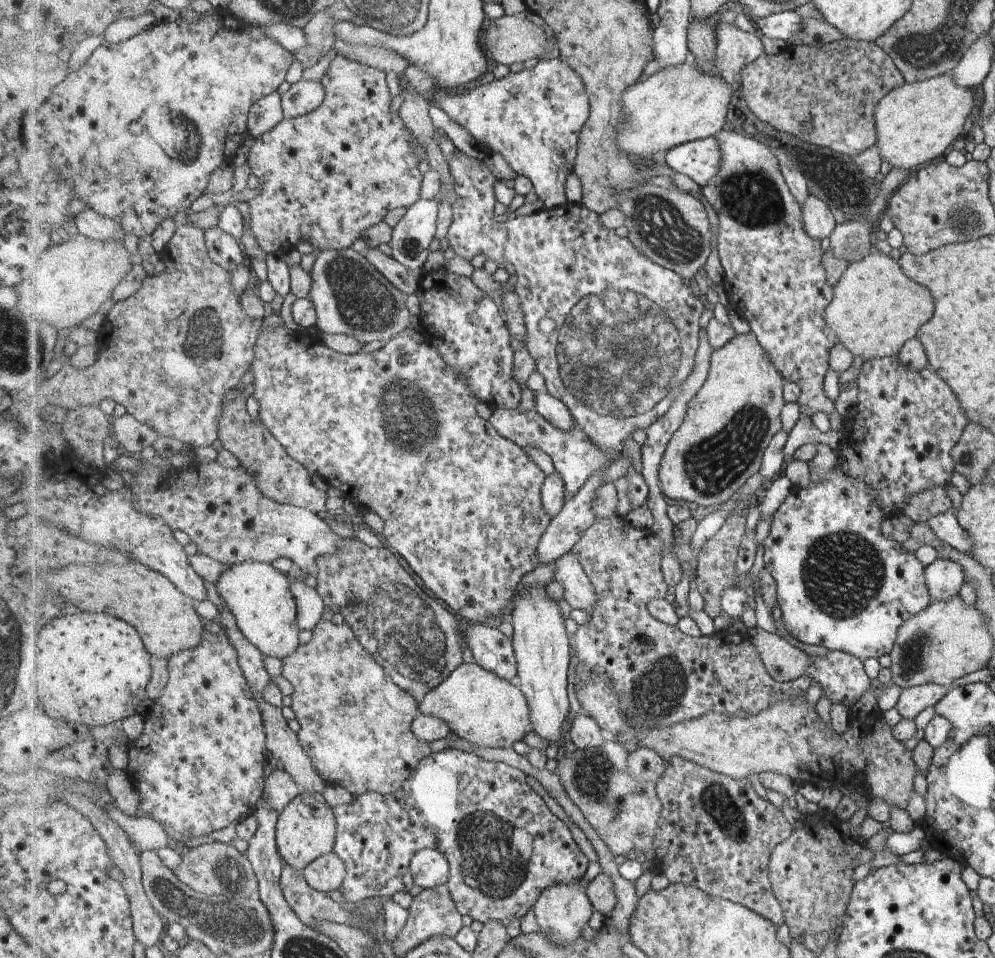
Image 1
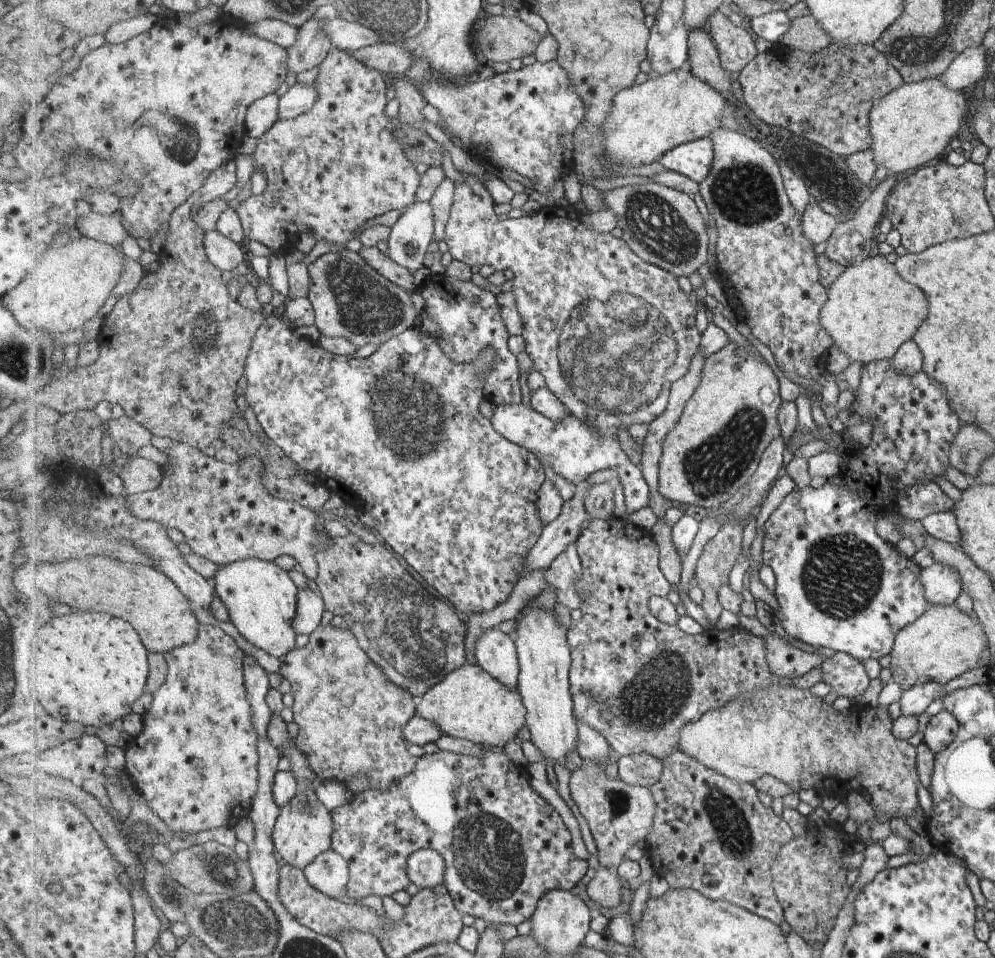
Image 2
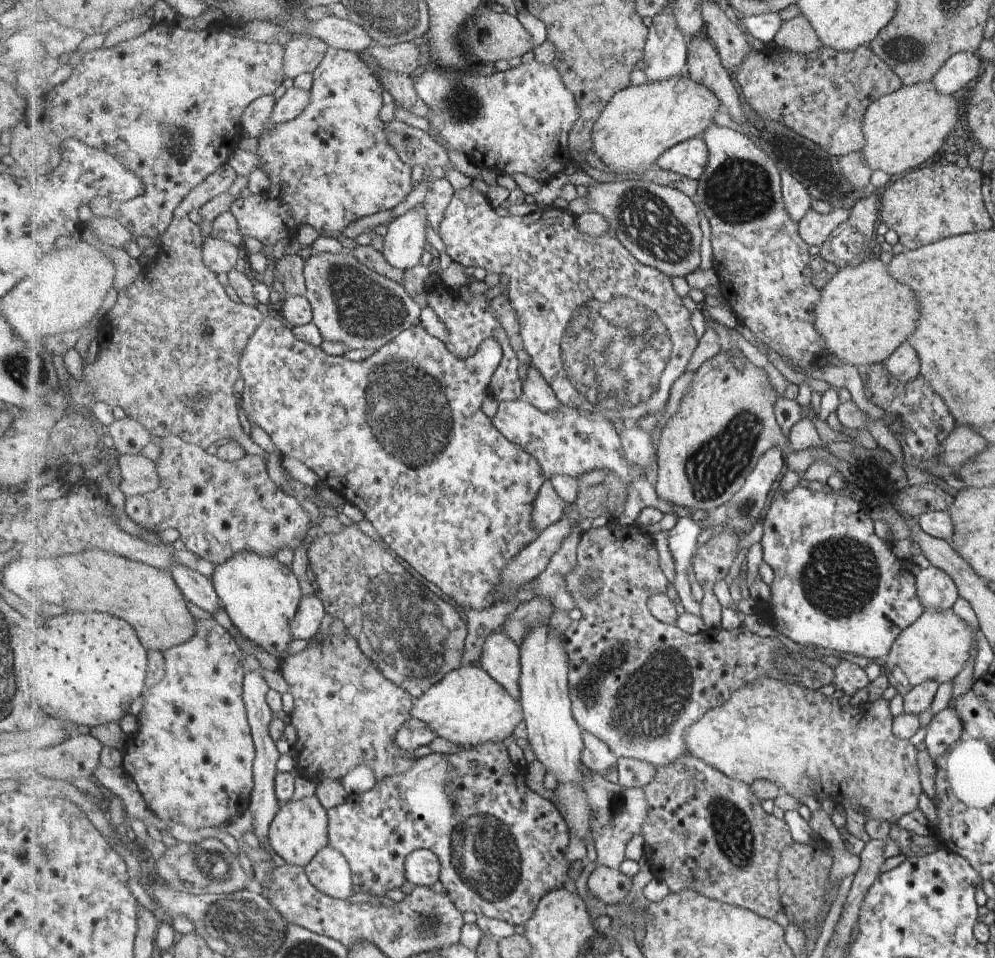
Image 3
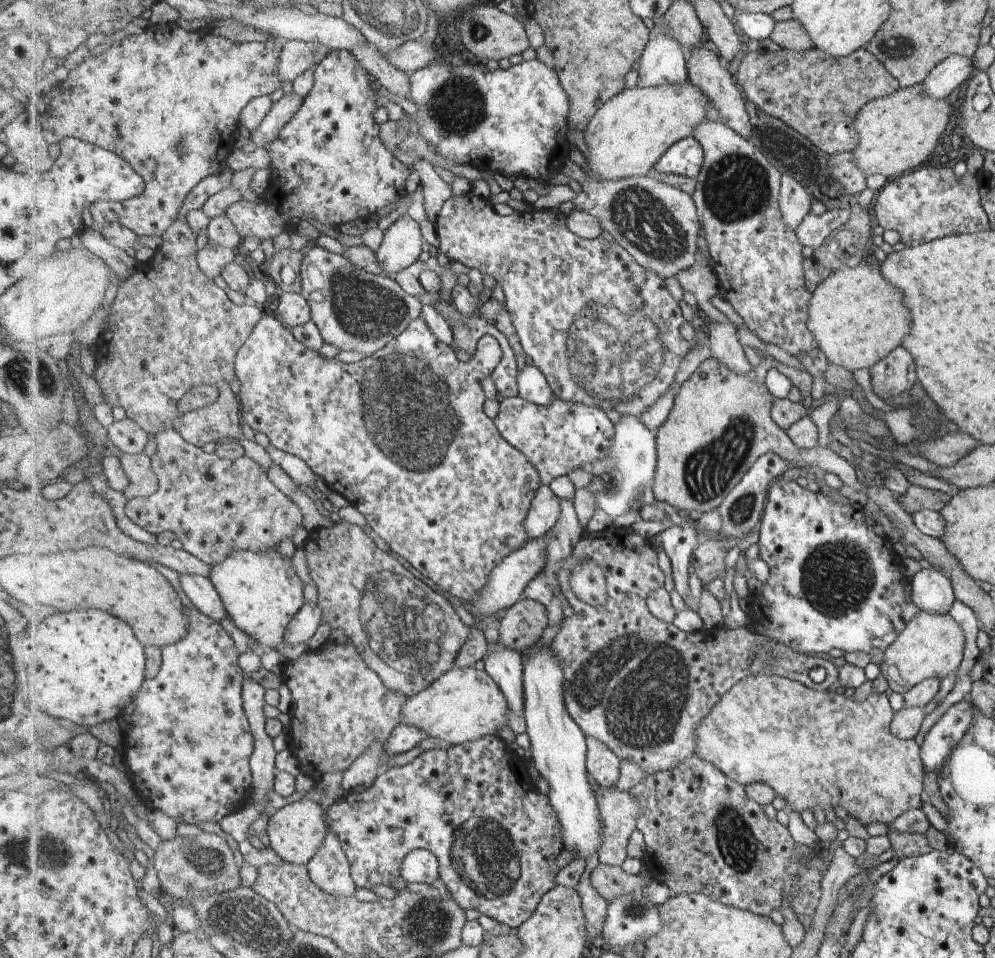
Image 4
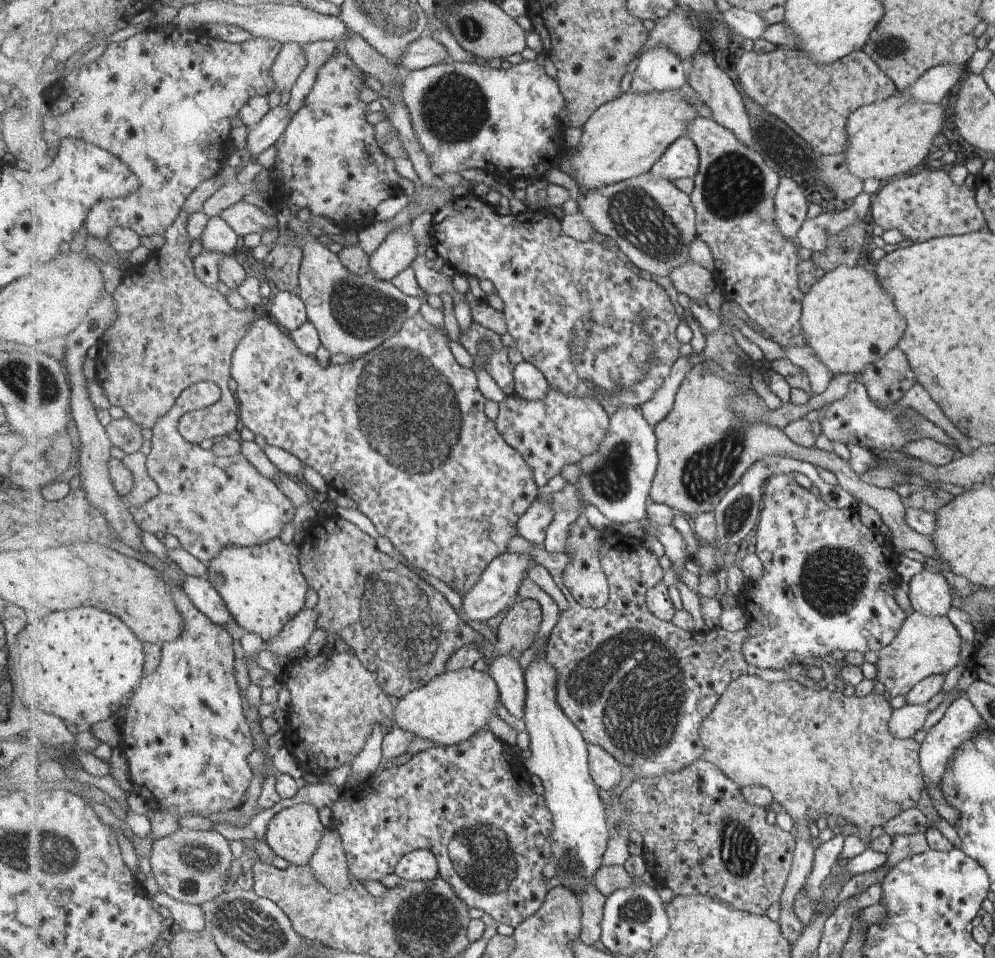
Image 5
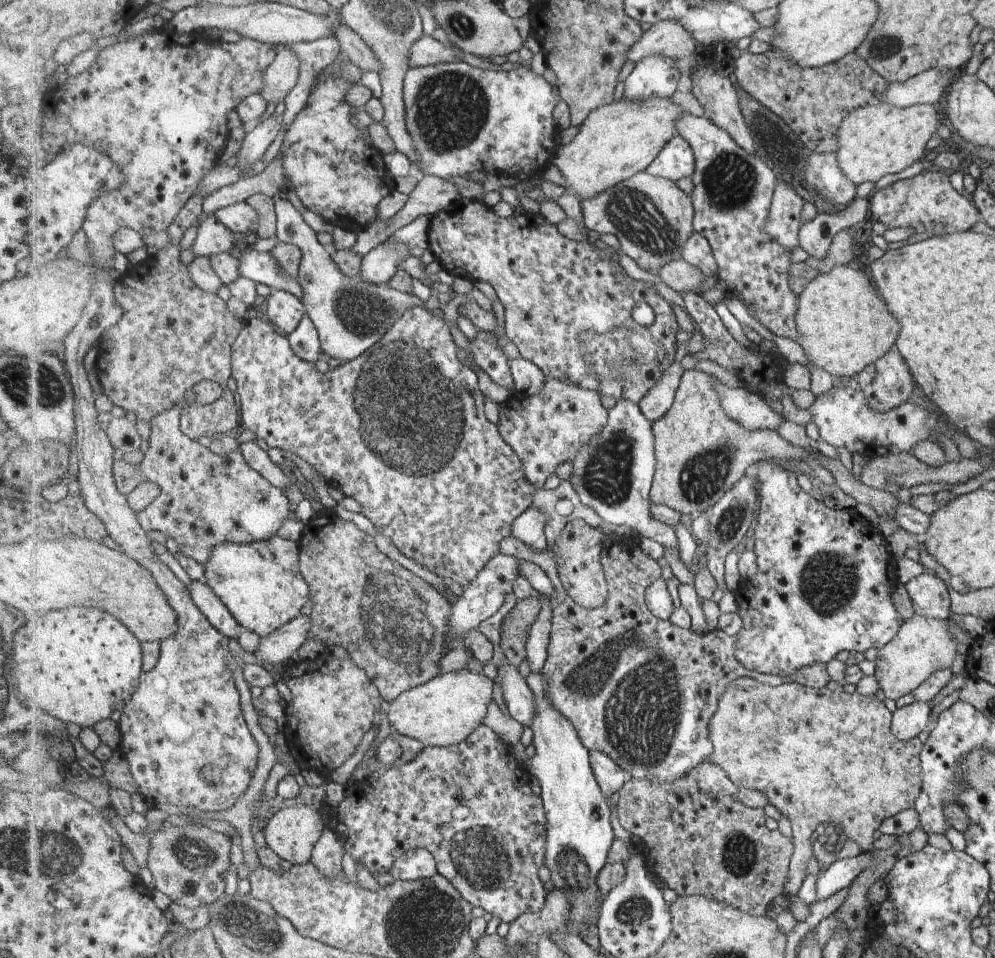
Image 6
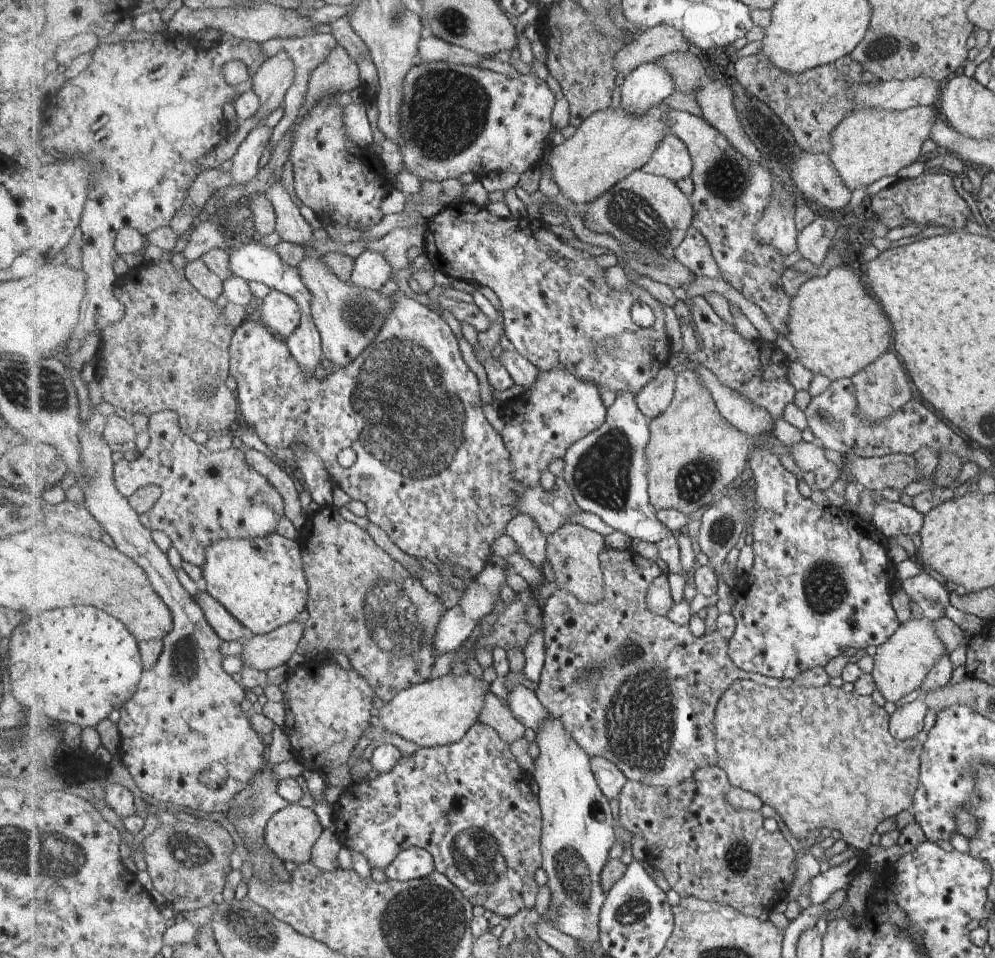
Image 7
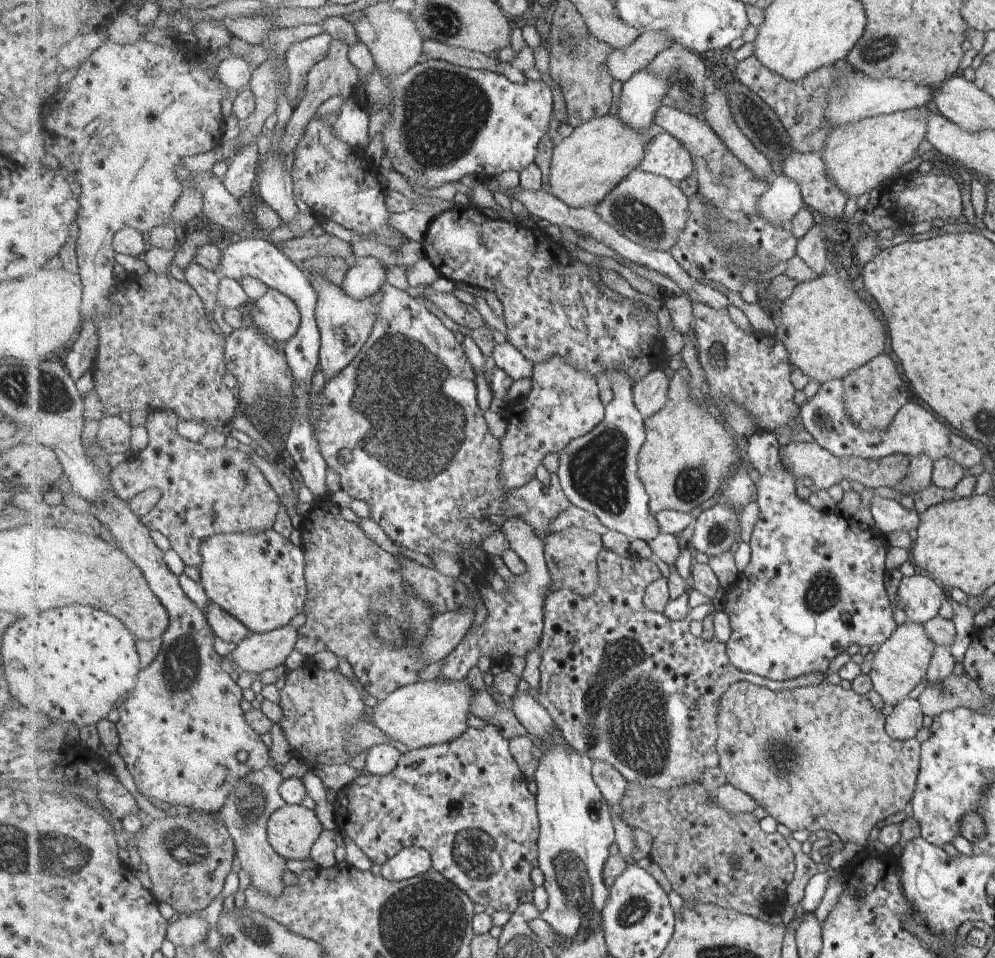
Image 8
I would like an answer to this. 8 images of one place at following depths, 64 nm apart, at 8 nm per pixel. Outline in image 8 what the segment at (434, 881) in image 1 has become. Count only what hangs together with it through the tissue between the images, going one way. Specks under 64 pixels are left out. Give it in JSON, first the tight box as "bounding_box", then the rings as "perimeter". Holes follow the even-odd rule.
{"bounding_box":[381,846,432,881],"perimeter":[[[417,846],[403,849],[381,866],[382,876],[389,881],[410,880],[428,874],[432,870],[431,854]]]}

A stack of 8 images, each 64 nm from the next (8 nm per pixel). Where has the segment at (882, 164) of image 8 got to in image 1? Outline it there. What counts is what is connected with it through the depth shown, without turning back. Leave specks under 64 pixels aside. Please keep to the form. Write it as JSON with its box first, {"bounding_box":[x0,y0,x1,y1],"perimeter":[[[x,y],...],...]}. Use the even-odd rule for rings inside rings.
{"bounding_box":[873,74,973,170],"perimeter":[[[949,74],[927,80],[903,83],[889,91],[873,111],[876,146],[881,160],[899,170],[917,169],[945,153],[947,146],[961,134],[963,122],[971,112],[973,98],[967,87],[957,86]]]}

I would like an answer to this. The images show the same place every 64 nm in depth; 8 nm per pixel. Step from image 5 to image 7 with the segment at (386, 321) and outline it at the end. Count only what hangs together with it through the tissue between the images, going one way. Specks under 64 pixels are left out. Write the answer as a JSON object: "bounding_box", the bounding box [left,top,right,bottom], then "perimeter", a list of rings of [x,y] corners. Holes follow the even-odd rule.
{"bounding_box":[263,181,394,374],"perimeter":[[[275,181],[263,194],[275,208],[278,217],[277,232],[281,234],[284,241],[302,245],[311,236],[313,237],[312,228],[301,216],[299,206],[293,202],[291,192],[285,186],[281,186],[279,181]],[[312,248],[300,265],[303,281],[313,294],[312,314],[322,339],[323,360],[328,360],[331,374],[353,363],[379,335],[394,306],[392,294],[383,296],[379,292],[361,291],[352,282],[341,281],[321,260],[323,256]]]}

